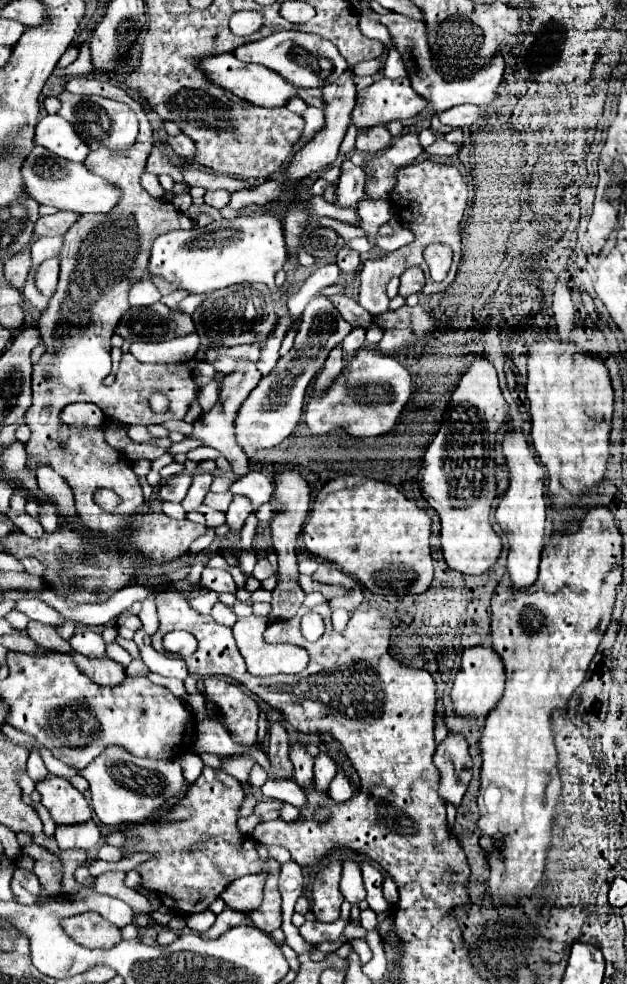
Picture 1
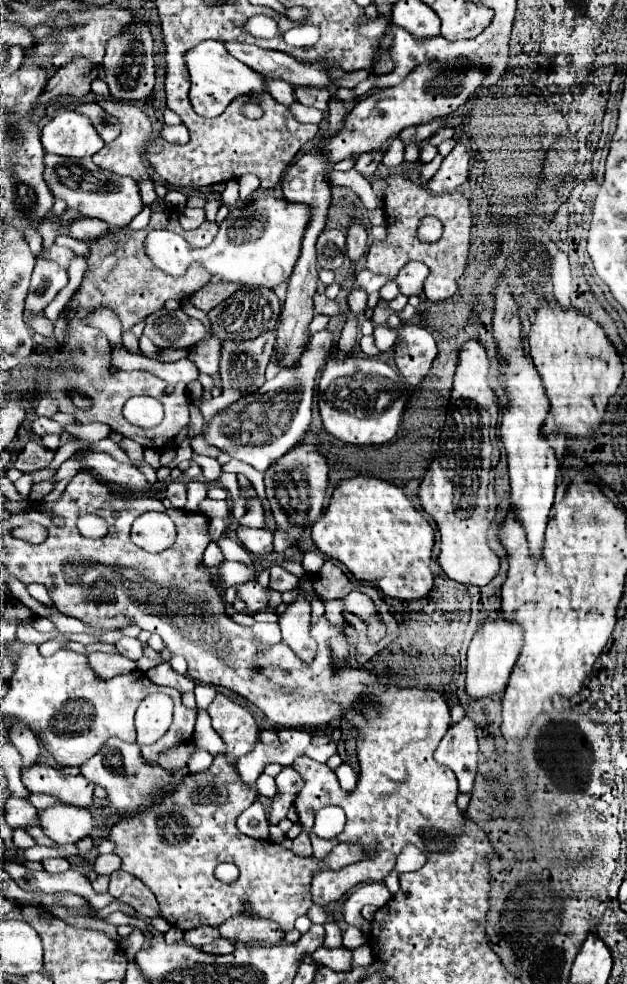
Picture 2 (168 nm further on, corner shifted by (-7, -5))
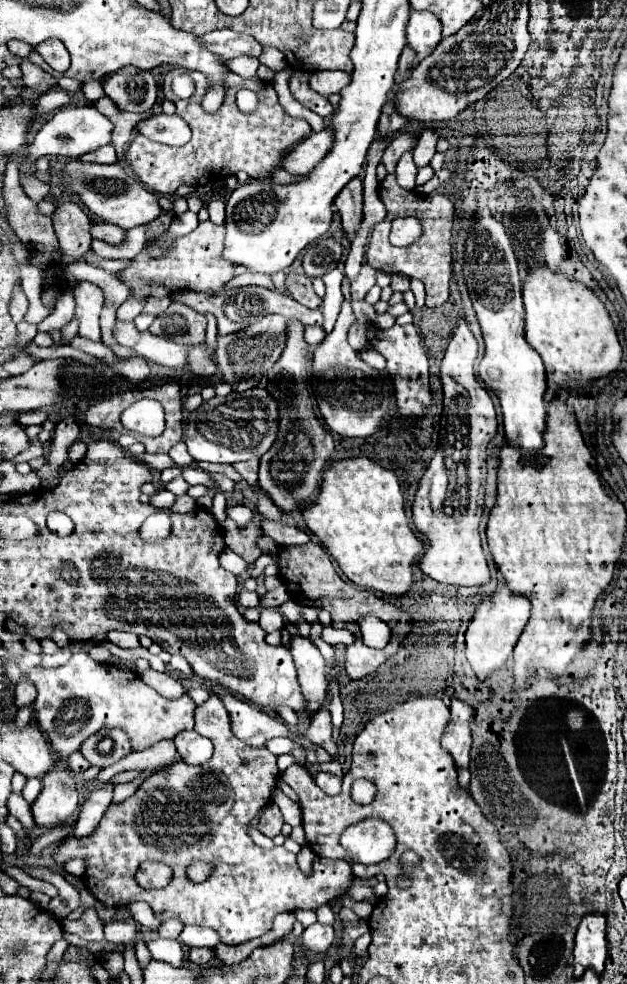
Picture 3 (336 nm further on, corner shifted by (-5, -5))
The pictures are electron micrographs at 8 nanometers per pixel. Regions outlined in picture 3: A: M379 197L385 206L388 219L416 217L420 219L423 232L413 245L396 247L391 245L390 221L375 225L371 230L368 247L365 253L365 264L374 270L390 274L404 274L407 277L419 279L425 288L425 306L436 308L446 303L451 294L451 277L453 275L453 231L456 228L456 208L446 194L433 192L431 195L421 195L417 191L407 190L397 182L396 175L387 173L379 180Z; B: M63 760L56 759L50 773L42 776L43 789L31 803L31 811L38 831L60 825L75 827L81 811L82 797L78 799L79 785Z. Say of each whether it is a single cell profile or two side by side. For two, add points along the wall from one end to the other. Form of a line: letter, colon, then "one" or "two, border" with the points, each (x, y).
A: one
B: one

